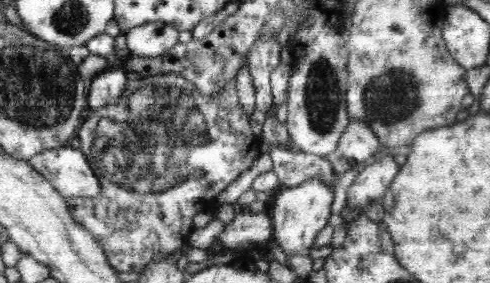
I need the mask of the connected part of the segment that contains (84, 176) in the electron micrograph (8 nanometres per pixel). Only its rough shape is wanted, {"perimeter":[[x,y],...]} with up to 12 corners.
{"perimeter":[[80,148],[28,163],[64,198],[95,197],[100,181]]}

